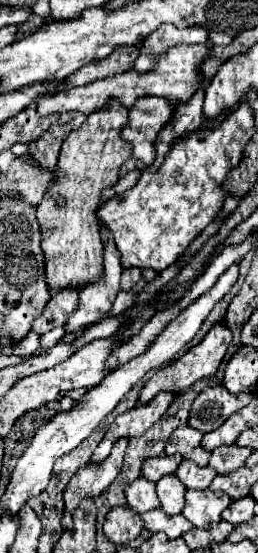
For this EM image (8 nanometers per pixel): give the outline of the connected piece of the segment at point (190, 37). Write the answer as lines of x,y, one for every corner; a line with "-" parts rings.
163,25
161,29
157,29
157,33
151,33
145,39
133,69
145,73
153,69
157,59
163,57
171,47
183,43
205,43
205,41
207,41
205,29
177,29
173,25

